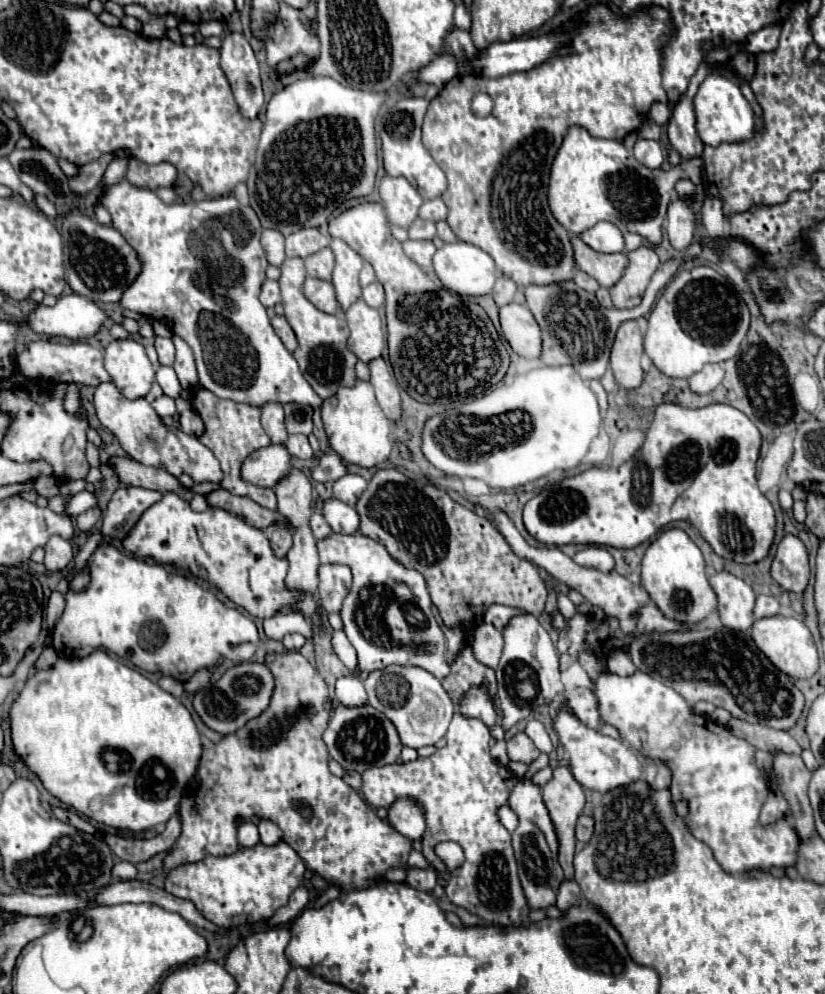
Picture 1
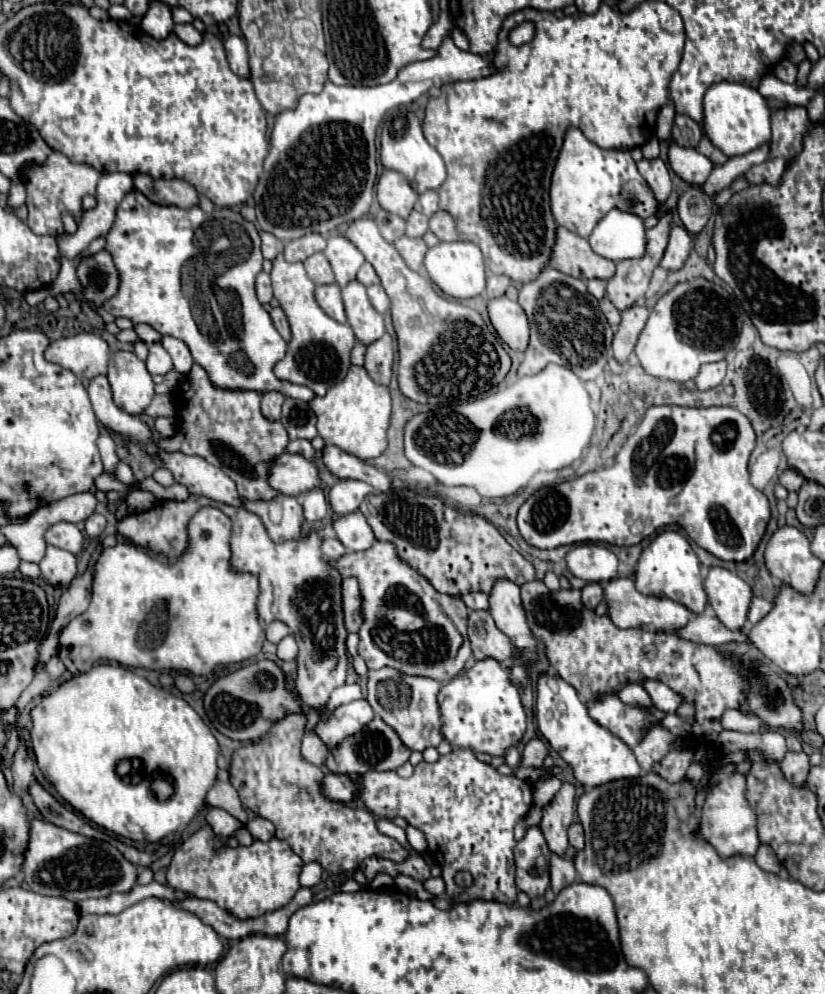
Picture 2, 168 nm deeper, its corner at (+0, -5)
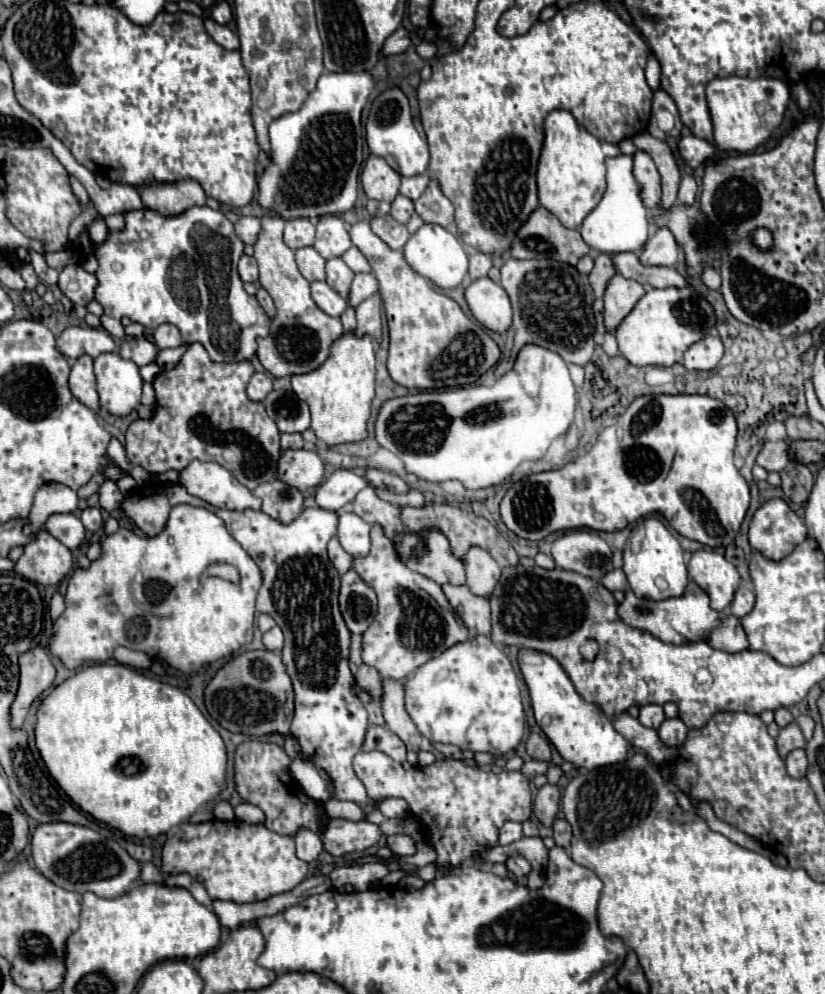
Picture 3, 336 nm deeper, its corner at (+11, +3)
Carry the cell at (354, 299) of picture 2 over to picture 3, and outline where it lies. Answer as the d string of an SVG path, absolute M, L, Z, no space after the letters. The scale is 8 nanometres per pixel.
M332 258L326 262L326 282L344 300L350 298L350 282L352 280L354 280L354 272L342 262L342 258Z

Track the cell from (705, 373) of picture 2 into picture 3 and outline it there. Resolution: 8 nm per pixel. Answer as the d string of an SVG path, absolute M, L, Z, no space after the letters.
M716 336L704 338L702 342L696 342L686 350L684 354L684 366L688 370L714 370L722 358L724 346L722 340Z

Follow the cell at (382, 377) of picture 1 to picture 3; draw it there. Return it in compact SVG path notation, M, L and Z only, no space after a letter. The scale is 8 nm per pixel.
M374 294L374 298L366 298L356 306L356 318L358 318L358 328L356 336L370 336L380 344L382 340L382 316L380 316L380 294Z

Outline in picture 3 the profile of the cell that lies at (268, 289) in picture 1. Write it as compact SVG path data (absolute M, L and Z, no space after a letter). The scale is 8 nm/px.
M242 256L240 258L240 264L238 264L238 272L240 272L240 278L242 282L258 282L258 264L252 256Z

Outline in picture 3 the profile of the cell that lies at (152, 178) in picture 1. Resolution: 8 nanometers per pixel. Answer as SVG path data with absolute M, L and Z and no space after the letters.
M194 180L138 186L138 192L144 206L150 206L150 210L158 210L160 214L178 214L178 210L186 210L186 206L202 206L206 202L202 186Z

